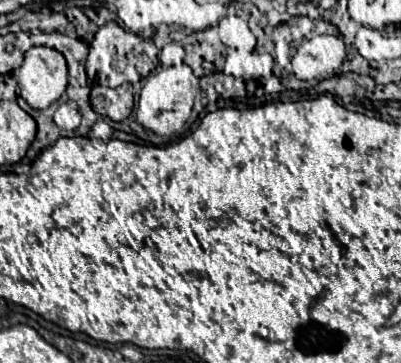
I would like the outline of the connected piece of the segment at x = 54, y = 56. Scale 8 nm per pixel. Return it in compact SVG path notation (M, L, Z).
M31 47L17 71L21 97L33 109L47 109L67 87L67 63L59 51L49 47Z

